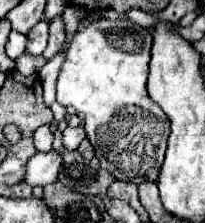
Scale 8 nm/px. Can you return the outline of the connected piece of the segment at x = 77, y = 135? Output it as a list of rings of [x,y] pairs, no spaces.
[[[75,126],[75,128],[65,128],[63,130],[63,146],[67,150],[77,150],[77,146],[81,144],[81,140],[85,138],[85,130],[83,126]]]

